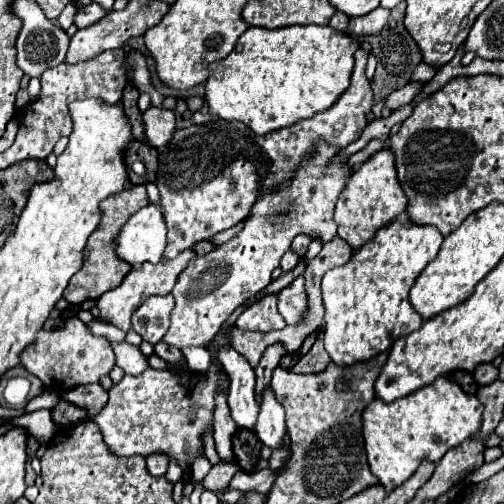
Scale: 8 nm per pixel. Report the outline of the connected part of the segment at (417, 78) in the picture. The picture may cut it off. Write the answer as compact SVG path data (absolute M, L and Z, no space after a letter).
M419 63L419 65L415 67L415 71L413 71L413 75L411 75L409 81L415 81L415 83L427 83L435 73L437 73L435 67L429 67L429 65L425 65L425 63Z

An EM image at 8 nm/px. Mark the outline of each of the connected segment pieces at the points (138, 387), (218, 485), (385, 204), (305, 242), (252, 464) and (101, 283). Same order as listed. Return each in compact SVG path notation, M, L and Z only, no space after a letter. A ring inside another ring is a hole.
M211 361L211 367L205 371L205 375L201 375L201 373L189 373L189 379L187 381L181 381L181 371L187 371L189 367L187 367L187 363L169 363L165 369L145 369L141 375L137 375L137 377L133 377L133 375L125 375L117 385L113 385L111 387L111 391L109 391L109 403L103 407L103 411L101 413L97 413L95 417L93 417L93 421L97 423L97 427L99 427L99 431L101 431L101 435L103 435L103 441L107 443L107 447L109 447L109 451L113 453L113 455L119 455L119 457L133 457L133 455L151 455L151 453L163 453L167 459L173 459L173 461L177 461L177 465L183 469L183 471L187 471L191 465L193 465L193 461L197 459L197 457L201 457L203 455L203 443L201 443L201 437L205 435L205 433L209 433L209 431L213 431L213 411L215 411L215 393L219 393L219 391L225 391L227 393L227 389L229 389L229 377L223 373L223 369L215 363L215 361Z
M221 461L221 463L213 465L213 469L209 471L209 475L203 481L203 487L207 491L213 491L213 493L223 493L237 471L239 471L239 467L235 463Z
M381 149L351 175L347 187L337 199L335 223L339 225L339 237L347 241L353 247L353 251L357 251L375 235L377 229L391 223L405 209L407 209L407 197L397 181L395 159L389 149Z
M297 235L295 239L293 239L293 243L291 243L291 251L295 251L299 257L303 257L305 255L305 251L307 251L307 247L309 247L309 243L311 243L311 239L307 237L307 235Z
M239 429L233 437L233 451L235 451L235 459L237 465L245 471L245 473L253 473L257 463L259 463L259 453L261 453L261 443L255 437L253 431L247 429Z
M133 185L129 189L123 189L121 193L115 193L115 195L109 195L107 199L103 199L101 203L101 223L97 225L97 229L91 233L89 241L87 241L87 247L85 247L85 261L83 261L83 267L77 275L71 277L63 297L69 301L69 303L83 303L87 299L99 299L105 291L111 291L115 287L121 285L123 277L131 271L131 267L117 259L115 255L115 239L123 227L123 223L139 209L143 209L145 205L149 203L149 197L147 197L147 191L145 191L145 185Z

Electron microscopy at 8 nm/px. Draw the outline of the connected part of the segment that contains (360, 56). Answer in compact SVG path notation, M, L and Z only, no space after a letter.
M355 51L351 85L329 111L297 121L287 129L255 135L245 123L223 119L177 129L171 143L167 143L159 153L159 171L155 181L161 195L159 207L167 225L165 257L173 259L195 243L211 239L219 231L243 221L257 197L289 179L301 159L311 155L313 141L325 139L341 149L353 143L365 129L365 115L373 107L373 93L365 79L367 57L367 51Z

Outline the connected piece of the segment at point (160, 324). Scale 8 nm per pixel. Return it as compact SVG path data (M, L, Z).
M149 297L135 313L133 313L133 329L151 345L159 343L169 329L169 315L173 311L173 297Z

